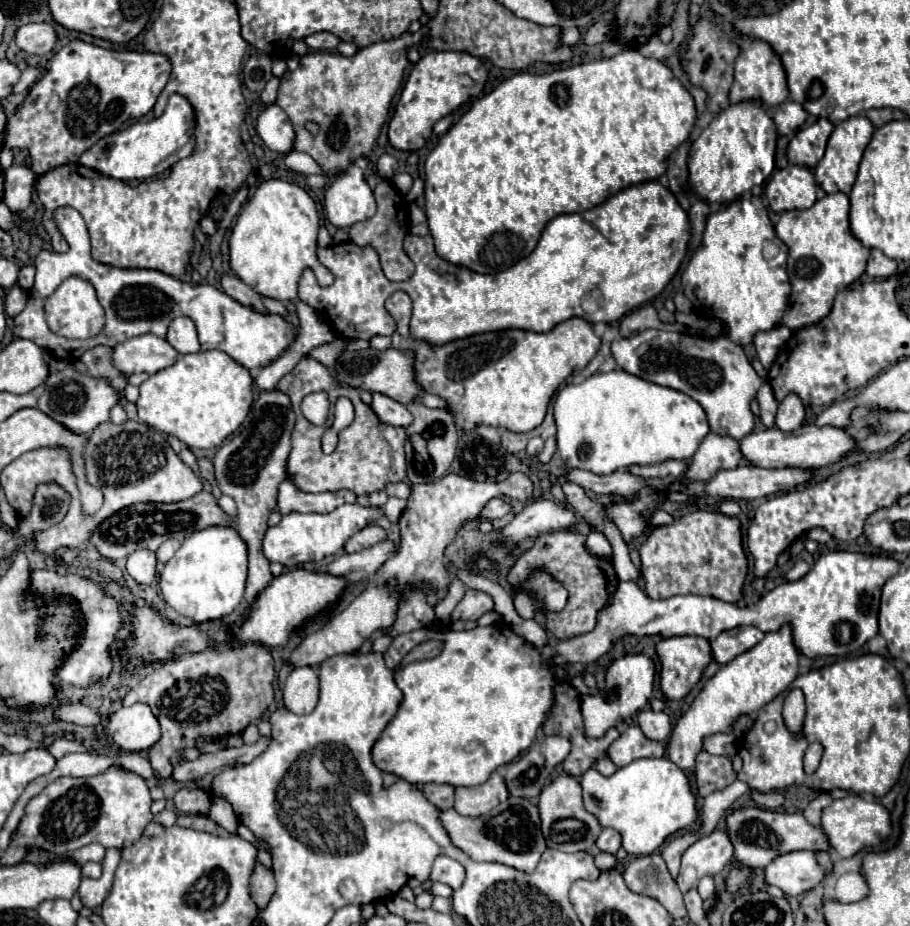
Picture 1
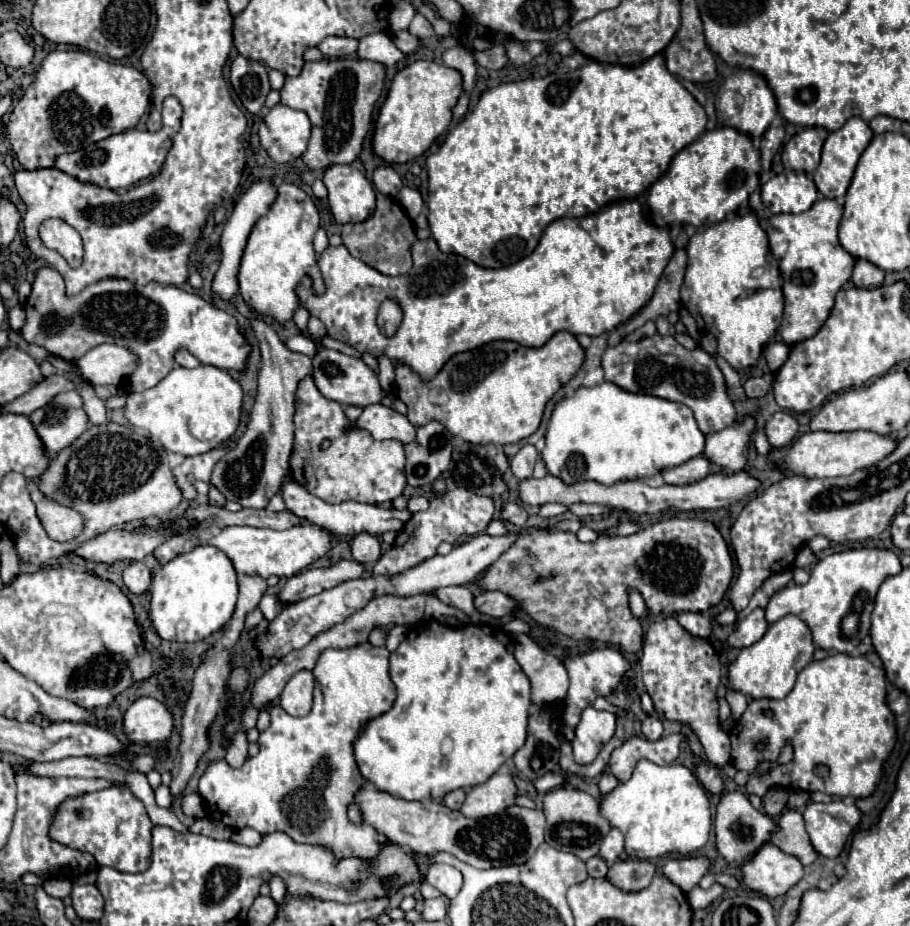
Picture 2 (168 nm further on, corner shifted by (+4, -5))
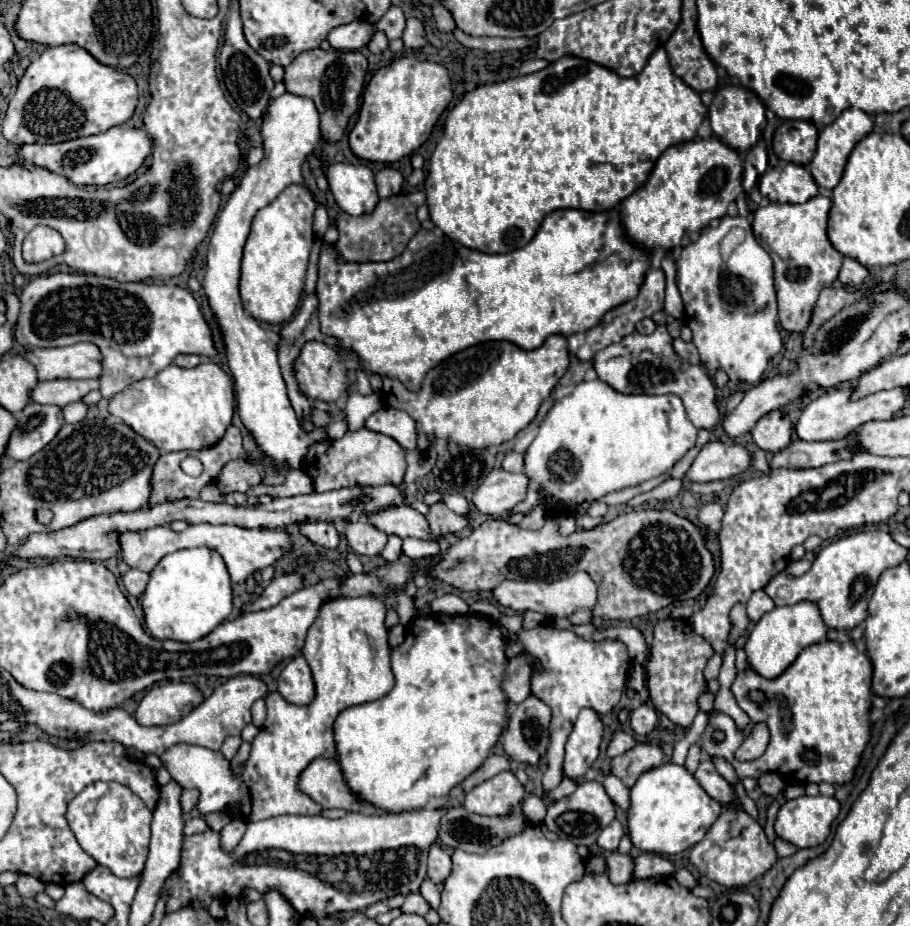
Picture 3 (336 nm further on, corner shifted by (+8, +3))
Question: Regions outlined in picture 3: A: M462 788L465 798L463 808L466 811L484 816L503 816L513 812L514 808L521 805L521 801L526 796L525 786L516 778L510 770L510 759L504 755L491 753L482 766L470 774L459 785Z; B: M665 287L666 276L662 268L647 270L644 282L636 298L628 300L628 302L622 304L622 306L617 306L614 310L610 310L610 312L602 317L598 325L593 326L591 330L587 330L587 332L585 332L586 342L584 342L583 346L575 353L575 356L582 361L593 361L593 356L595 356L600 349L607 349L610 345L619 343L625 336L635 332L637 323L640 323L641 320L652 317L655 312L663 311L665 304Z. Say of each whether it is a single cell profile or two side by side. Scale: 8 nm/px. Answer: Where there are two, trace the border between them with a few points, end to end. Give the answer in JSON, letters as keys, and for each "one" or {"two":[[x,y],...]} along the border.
{"A":{"two":[[509,768],[503,769],[481,781],[464,794]]},"B":"one"}

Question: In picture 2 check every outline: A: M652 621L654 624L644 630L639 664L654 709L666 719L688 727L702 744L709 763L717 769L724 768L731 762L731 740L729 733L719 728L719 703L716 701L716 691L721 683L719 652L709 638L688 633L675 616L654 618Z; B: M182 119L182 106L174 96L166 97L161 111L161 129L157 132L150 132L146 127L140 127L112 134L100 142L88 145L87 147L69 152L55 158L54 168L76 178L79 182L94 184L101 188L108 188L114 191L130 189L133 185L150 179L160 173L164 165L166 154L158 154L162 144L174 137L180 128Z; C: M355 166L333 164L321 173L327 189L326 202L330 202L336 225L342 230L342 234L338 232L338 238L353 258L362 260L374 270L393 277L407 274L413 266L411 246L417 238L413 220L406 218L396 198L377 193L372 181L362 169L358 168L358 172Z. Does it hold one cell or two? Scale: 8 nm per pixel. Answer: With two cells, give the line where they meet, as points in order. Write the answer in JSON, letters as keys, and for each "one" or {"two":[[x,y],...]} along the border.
{"A":"one","B":"one","C":{"two":[[377,193],[375,208],[365,219],[360,222],[342,223],[339,226]]}}

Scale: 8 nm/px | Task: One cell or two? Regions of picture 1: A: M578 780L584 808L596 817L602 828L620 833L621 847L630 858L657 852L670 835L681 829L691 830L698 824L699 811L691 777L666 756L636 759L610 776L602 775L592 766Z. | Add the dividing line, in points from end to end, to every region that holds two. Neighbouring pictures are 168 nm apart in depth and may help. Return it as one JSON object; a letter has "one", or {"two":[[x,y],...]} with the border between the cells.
{"A":"one"}

